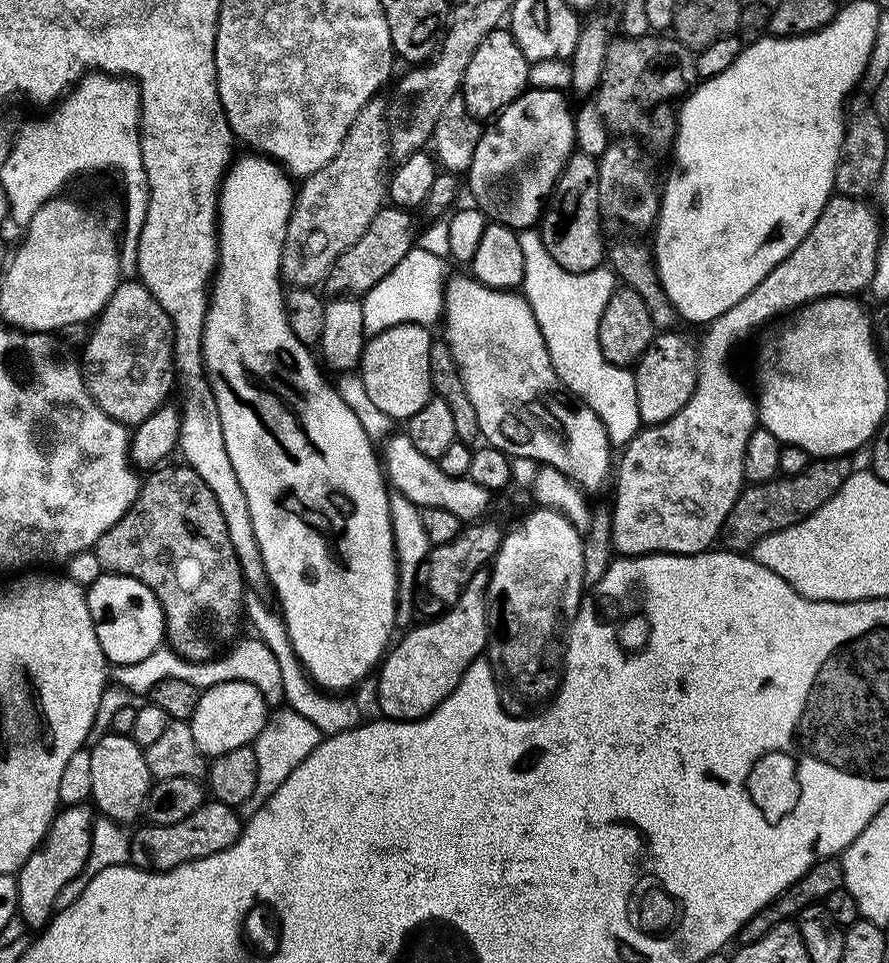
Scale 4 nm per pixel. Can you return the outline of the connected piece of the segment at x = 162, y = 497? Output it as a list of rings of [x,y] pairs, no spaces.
[[[179,466],[180,468],[168,467],[157,467],[143,477],[140,493],[137,494],[135,502],[130,506],[130,510],[126,510],[126,514],[122,514],[122,518],[118,518],[118,522],[114,522],[114,526],[110,526],[110,530],[106,530],[102,534],[102,538],[98,538],[94,551],[100,567],[105,573],[113,576],[138,578],[138,582],[145,584],[156,595],[164,611],[164,630],[167,647],[174,649],[183,660],[194,660],[197,662],[210,660],[233,639],[231,636],[236,632],[235,620],[241,619],[244,611],[246,583],[243,574],[240,572],[239,560],[236,557],[234,546],[231,545],[230,535],[227,534],[226,522],[223,521],[222,511],[219,510],[218,502],[215,501],[214,494],[211,493],[210,488],[206,486],[205,482],[202,482],[202,478],[198,478],[198,474],[194,474],[192,468],[187,466]]]

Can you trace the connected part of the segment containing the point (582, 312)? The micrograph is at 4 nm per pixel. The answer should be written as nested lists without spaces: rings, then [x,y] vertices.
[[[521,231],[520,241],[524,263],[522,295],[542,330],[544,345],[558,378],[577,400],[594,410],[604,424],[609,445],[629,444],[642,427],[636,377],[629,369],[609,362],[604,356],[598,334],[602,310],[606,310],[606,302],[618,286],[616,273],[608,266],[589,272],[562,270],[562,266],[550,258],[539,231]]]

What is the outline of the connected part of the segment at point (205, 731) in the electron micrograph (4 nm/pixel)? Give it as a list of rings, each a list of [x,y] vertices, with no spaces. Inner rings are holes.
[[[222,682],[218,686],[203,689],[198,706],[190,721],[194,743],[205,758],[230,754],[230,750],[247,748],[257,738],[268,721],[270,705],[262,698],[256,686],[248,682]]]

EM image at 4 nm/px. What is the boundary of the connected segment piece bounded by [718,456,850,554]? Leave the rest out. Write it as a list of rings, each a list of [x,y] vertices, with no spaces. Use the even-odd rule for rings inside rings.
[[[825,456],[813,459],[806,470],[802,470],[802,474],[779,475],[765,484],[748,484],[734,502],[730,514],[726,514],[726,522],[718,537],[719,543],[727,551],[744,554],[762,538],[766,538],[766,534],[774,534],[778,530],[786,530],[786,526],[802,522],[810,514],[814,514],[814,510],[834,498],[834,494],[848,477],[848,462],[848,456]]]

